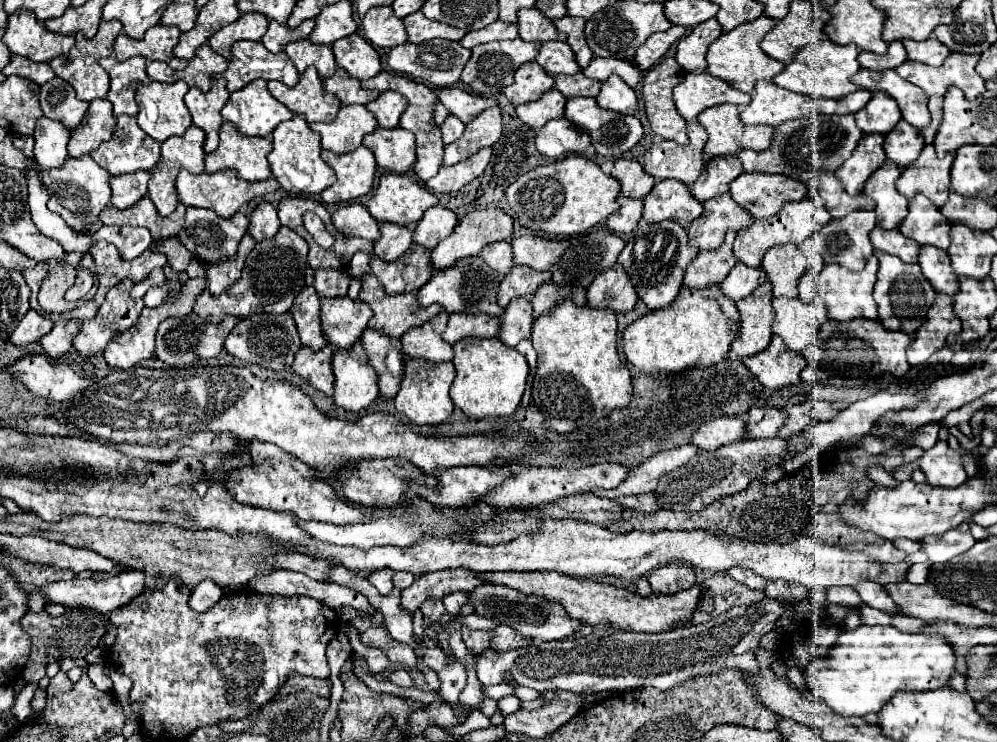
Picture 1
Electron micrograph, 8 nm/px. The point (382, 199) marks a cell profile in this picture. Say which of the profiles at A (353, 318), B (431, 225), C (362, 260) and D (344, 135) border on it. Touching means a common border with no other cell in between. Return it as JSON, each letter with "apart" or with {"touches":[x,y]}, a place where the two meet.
{"A":"apart","B":{"touches":[424,213]},"C":"apart","D":"apart"}

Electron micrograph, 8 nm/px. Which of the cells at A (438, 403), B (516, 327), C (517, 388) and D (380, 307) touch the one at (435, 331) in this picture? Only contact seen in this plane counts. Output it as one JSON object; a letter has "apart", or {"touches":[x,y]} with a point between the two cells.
{"A":{"touches":[428,360]},"B":"apart","C":{"touches":[453,352]},"D":{"touches":[420,325]}}

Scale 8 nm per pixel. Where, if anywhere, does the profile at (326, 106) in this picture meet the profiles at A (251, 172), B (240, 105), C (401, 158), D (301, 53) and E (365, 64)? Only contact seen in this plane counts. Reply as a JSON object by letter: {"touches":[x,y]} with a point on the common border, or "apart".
{"A":"apart","B":{"touches":[278,99]},"C":"apart","D":{"touches":[315,68]},"E":"apart"}

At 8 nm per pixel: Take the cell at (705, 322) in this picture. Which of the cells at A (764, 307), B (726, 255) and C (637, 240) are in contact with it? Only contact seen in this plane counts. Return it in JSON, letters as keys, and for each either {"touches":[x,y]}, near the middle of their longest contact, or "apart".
{"A":{"touches":[737,327]},"B":{"touches":[701,287]},"C":{"touches":[670,302]}}

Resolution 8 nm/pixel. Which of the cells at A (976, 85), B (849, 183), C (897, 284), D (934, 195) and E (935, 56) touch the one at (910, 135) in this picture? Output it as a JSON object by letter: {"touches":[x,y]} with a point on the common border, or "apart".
{"A":{"touches":[922,137]},"B":{"touches":[883,148]},"C":"apart","D":{"touches":[915,159]},"E":"apart"}

